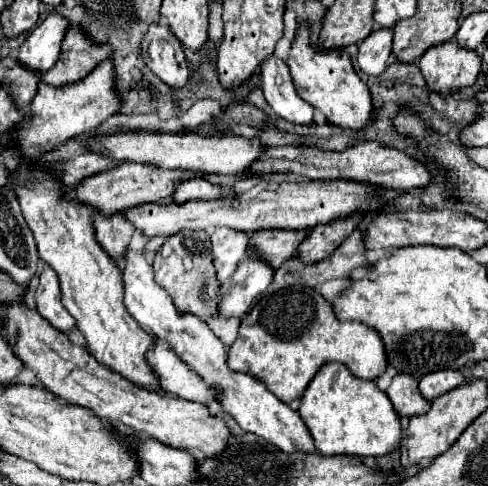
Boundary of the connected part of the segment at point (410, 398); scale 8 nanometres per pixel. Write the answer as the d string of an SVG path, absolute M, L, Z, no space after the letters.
M396 375L390 383L390 387L386 389L386 395L390 397L394 409L402 415L402 417L416 417L416 415L424 415L430 409L430 401L424 399L418 391L418 381L412 375Z

